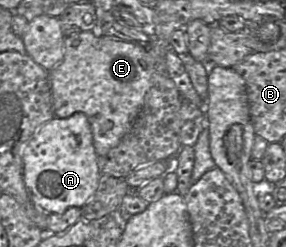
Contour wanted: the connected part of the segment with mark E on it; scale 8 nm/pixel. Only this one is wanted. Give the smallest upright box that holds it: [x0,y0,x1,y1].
[49,31,158,156]

